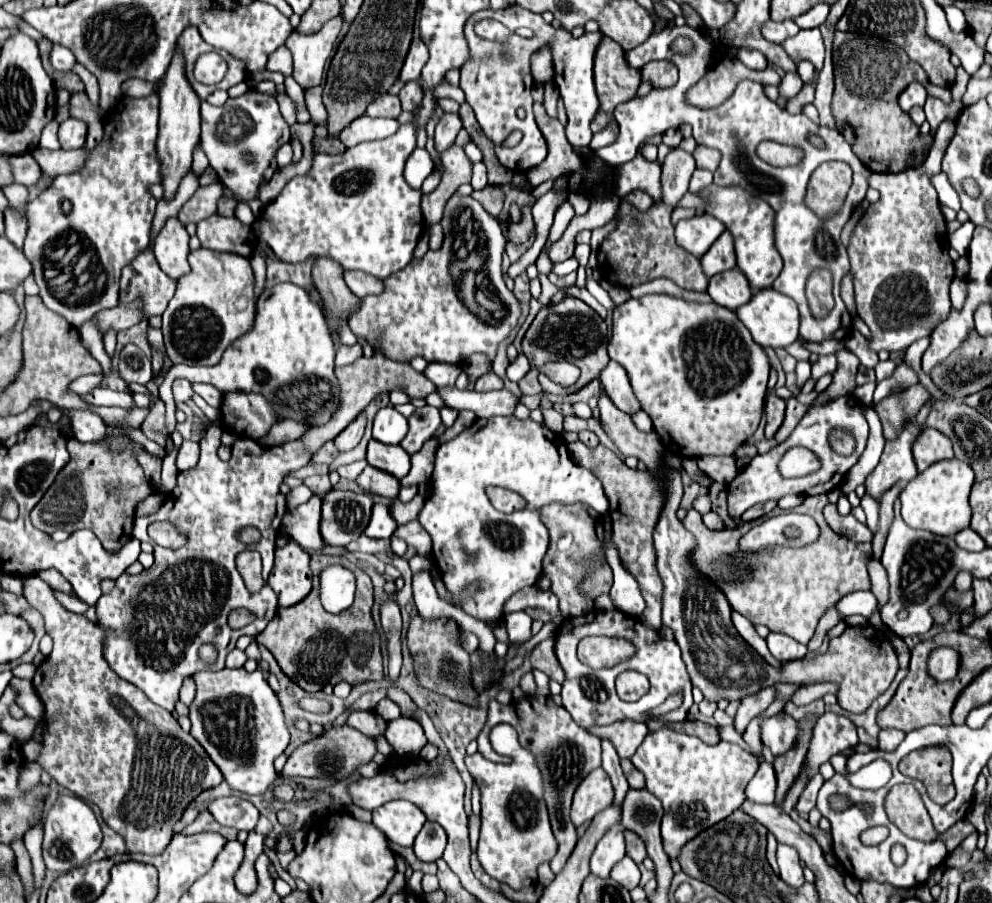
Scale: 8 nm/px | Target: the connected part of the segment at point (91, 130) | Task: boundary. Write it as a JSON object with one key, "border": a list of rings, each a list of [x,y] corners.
{"border":[[[74,92],[70,98],[70,116],[76,120],[86,122],[88,126],[88,138],[86,148],[94,148],[102,140],[102,128],[98,118],[98,108],[90,102],[86,92]]]}

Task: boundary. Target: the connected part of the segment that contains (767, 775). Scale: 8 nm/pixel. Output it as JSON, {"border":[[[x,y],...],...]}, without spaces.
{"border":[[[762,762],[754,778],[746,786],[746,798],[760,804],[772,804],[774,802],[774,790],[776,790],[776,776],[774,768],[768,762]]]}

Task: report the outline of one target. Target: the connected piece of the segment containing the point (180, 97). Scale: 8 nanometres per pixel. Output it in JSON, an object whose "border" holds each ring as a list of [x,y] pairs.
{"border":[[[180,50],[174,52],[172,62],[162,78],[160,90],[160,132],[158,132],[158,140],[156,140],[156,152],[158,158],[162,160],[162,174],[164,174],[164,182],[162,186],[166,188],[166,200],[170,200],[182,180],[182,176],[188,172],[190,164],[192,164],[192,152],[194,146],[200,140],[200,98],[194,92],[194,88],[190,86],[188,78],[186,78],[186,70],[184,70],[184,54]]]}

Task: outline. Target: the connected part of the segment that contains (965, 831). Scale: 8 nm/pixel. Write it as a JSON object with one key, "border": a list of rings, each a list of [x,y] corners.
{"border":[[[960,820],[954,828],[950,828],[950,832],[946,832],[946,836],[942,838],[942,840],[946,840],[946,846],[950,848],[950,852],[968,836],[968,834],[972,834],[972,832],[976,832],[976,828],[972,826],[972,822],[970,820]]]}

